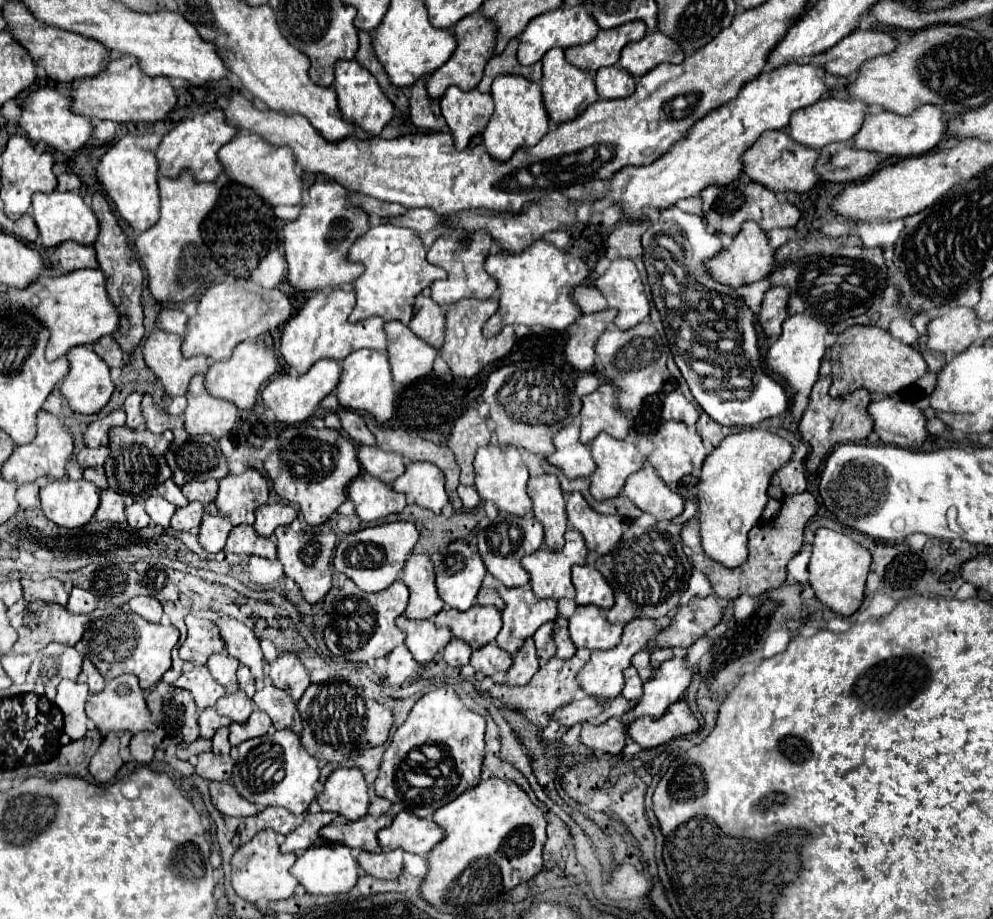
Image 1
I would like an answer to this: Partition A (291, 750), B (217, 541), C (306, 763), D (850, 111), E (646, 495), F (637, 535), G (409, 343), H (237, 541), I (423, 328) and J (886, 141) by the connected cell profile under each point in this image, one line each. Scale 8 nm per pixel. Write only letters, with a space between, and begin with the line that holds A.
A C
B
D
E
F
G
H
I
J

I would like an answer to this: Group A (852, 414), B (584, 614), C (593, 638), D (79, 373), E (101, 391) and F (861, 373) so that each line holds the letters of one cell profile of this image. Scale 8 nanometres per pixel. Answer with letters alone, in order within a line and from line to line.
A
B C
D E
F

